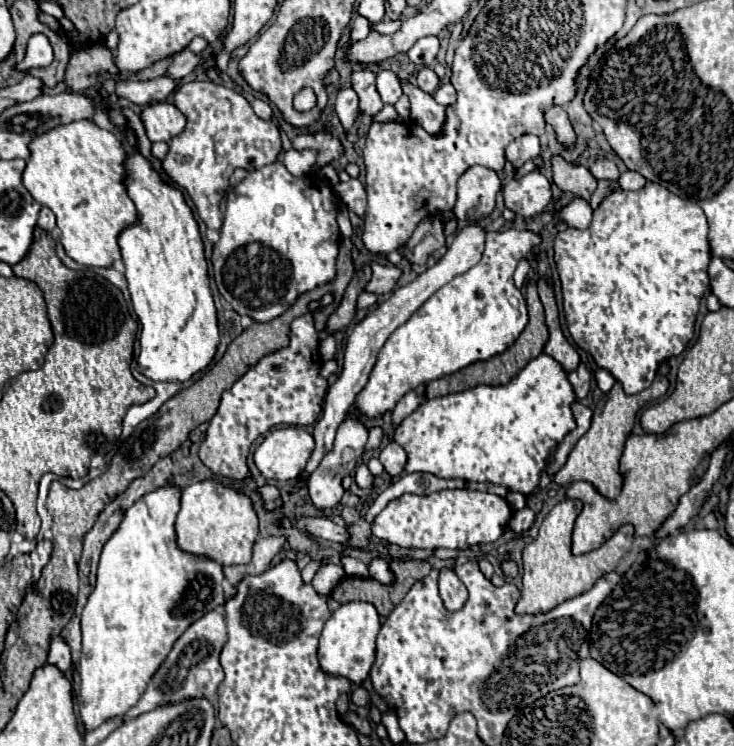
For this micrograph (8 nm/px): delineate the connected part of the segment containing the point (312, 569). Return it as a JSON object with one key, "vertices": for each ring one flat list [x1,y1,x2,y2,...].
{"vertices":[[312,559,312,561,302,569,302,579,306,579,306,583,310,583,322,565,324,565,324,561,320,561,320,559]]}

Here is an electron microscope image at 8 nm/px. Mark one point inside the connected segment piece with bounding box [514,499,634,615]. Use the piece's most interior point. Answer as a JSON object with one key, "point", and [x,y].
{"point":[552,574]}

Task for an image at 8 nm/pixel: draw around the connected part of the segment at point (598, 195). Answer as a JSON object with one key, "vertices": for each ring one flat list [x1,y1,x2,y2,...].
{"vertices":[[600,180,596,191,591,195,590,206,595,210,598,205,614,190,619,188,618,181]]}

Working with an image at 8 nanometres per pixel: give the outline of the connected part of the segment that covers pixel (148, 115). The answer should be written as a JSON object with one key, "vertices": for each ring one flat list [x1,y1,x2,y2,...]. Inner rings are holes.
{"vertices":[[158,101,158,103,146,105,140,113,140,119,142,119,142,125,144,125,150,141,166,141,168,143,186,125,182,113,168,101]]}

